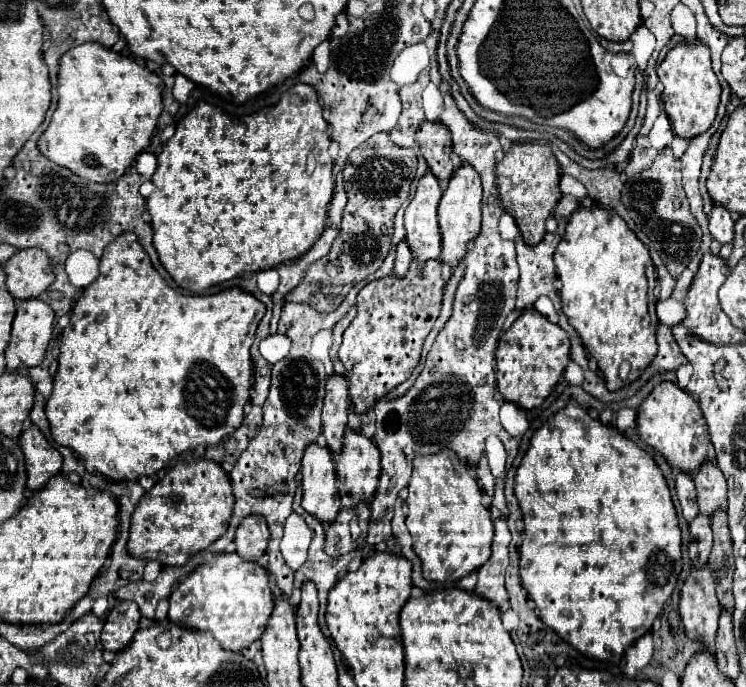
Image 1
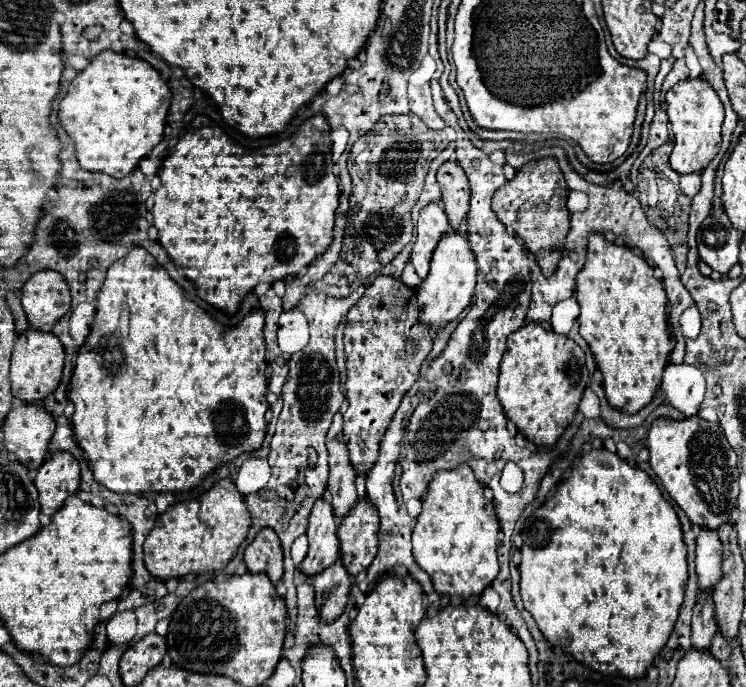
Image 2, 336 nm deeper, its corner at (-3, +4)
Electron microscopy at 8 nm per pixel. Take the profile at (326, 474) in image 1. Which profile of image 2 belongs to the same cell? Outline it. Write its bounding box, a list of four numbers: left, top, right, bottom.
[299,496,339,576]

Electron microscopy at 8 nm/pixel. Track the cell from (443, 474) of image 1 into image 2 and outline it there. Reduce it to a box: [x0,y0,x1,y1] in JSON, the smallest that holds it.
[413,464,499,596]

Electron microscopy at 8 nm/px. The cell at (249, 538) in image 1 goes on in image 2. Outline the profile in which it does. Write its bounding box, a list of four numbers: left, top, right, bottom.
[243,528,283,584]

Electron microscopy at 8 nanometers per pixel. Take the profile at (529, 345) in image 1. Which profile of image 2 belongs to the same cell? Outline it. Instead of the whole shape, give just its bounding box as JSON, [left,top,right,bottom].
[497,322,589,446]

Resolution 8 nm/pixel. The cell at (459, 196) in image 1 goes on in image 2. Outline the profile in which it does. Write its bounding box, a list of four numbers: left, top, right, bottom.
[417,230,477,328]

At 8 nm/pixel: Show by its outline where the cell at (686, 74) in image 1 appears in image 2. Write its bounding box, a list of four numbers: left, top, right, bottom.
[665,78,723,172]

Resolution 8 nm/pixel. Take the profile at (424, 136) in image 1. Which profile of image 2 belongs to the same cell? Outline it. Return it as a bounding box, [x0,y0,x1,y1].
[437,162,469,230]

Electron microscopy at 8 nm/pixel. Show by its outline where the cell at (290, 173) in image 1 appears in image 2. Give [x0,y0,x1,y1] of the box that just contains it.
[151,114,339,314]

